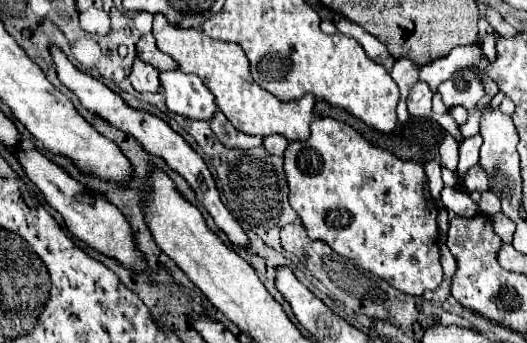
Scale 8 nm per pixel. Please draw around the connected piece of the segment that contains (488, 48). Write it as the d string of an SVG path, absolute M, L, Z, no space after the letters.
M489 34L479 46L481 46L481 50L483 50L483 54L485 54L485 58L489 60L489 62L493 62L495 60L495 34Z

